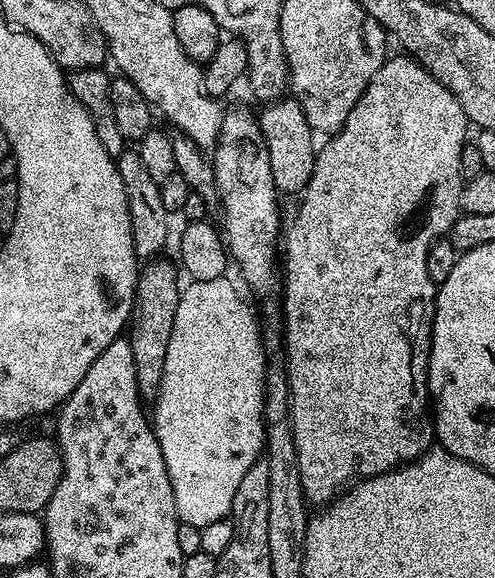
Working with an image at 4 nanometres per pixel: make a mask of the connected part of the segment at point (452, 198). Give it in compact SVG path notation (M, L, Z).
M400 54L401 56L390 55L384 62L383 66L379 66L379 70L375 74L375 78L371 78L371 82L367 86L367 90L363 90L363 94L359 98L359 102L355 102L355 110L351 110L351 114L347 114L347 122L340 130L335 133L325 145L320 145L317 152L317 161L313 167L313 176L309 179L309 185L306 186L303 195L300 197L301 205L297 208L297 217L293 220L293 225L288 225L287 231L283 236L283 256L285 252L285 272L283 268L283 288L285 284L285 308L283 304L283 356L285 372L289 375L289 423L295 442L295 454L299 458L299 478L303 484L305 499L310 505L321 504L320 506L328 506L346 491L354 482L360 481L362 478L371 476L381 476L385 472L392 472L401 467L403 464L412 464L422 456L424 452L428 452L435 444L435 429L433 426L433 418L431 415L431 397L429 395L429 347L433 345L433 305L437 303L438 285L433 283L433 279L427 274L427 254L431 250L431 246L439 239L448 237L451 226L457 220L457 217L462 215L461 211L461 185L463 177L461 175L461 155L467 143L465 135L471 131L469 119L465 116L463 106L459 106L459 102L451 94L451 90L445 84L440 84L434 76L428 72L425 67L418 64L412 56L408 54Z

